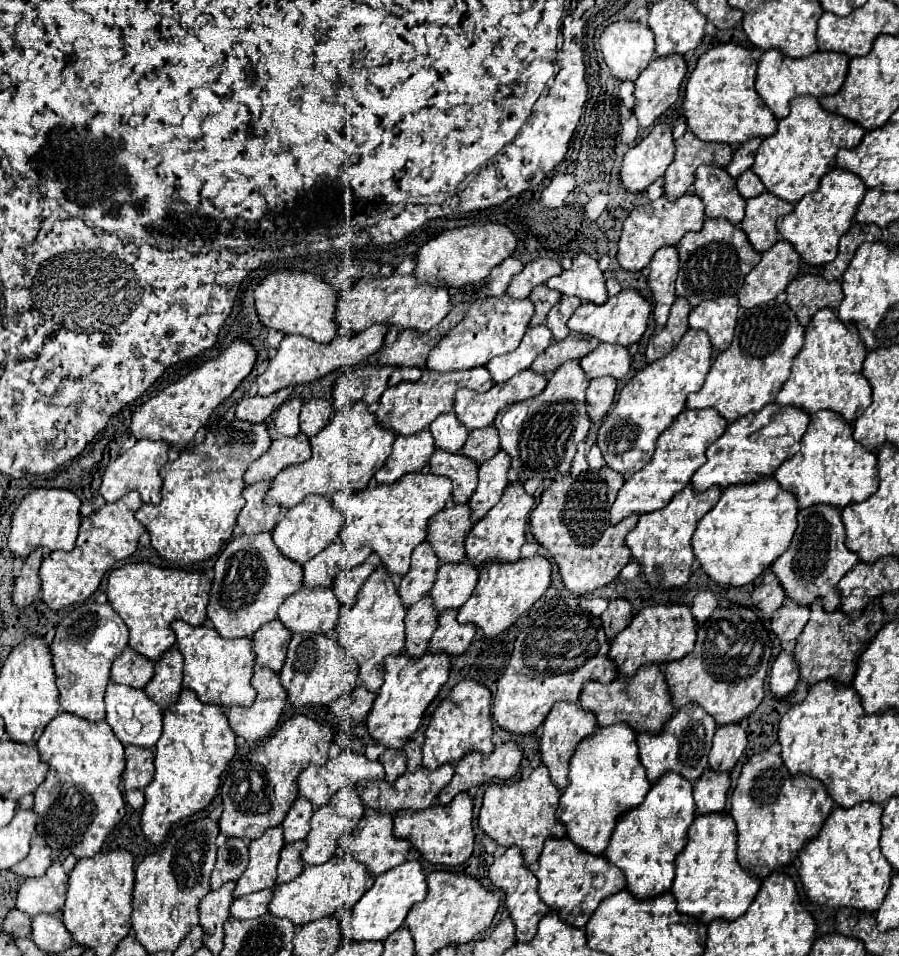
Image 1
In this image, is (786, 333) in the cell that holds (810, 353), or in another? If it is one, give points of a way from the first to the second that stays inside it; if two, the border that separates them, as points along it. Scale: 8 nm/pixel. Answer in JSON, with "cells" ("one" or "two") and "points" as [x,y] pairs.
{"cells":"two","points":[[774,401],[774,397],[777,397],[782,385],[789,379],[793,362],[803,347],[805,327]]}

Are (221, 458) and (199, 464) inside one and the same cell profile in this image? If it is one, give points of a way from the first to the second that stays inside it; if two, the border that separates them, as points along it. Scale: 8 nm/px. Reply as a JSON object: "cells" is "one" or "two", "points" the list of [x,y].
{"cells":"one","points":[[211,463]]}

